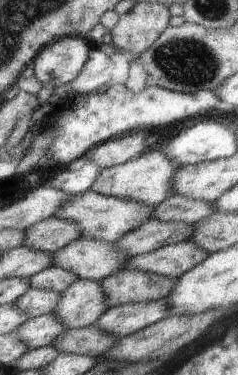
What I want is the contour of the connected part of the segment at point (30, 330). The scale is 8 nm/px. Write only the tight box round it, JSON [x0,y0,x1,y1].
[16,313,64,349]

